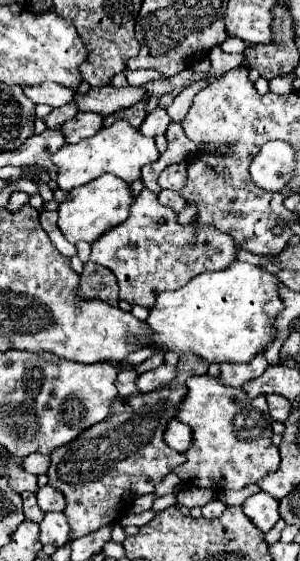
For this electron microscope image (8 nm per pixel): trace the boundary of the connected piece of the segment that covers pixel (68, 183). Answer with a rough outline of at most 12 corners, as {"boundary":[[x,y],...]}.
{"boundary":[[115,121],[51,155],[57,187],[113,173],[127,183],[157,161],[155,139]]}

